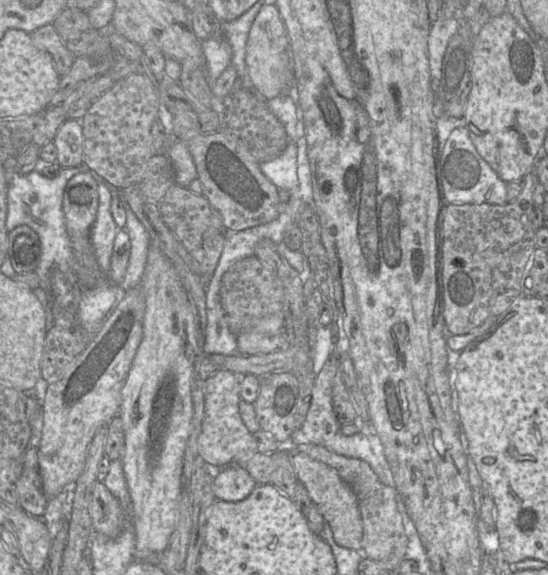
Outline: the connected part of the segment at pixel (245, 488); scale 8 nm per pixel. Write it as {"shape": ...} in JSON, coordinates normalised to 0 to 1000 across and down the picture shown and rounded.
{"shape":[[[418,809],[391,821],[387,852],[394,870],[434,873],[445,870],[469,840],[438,809]]]}

